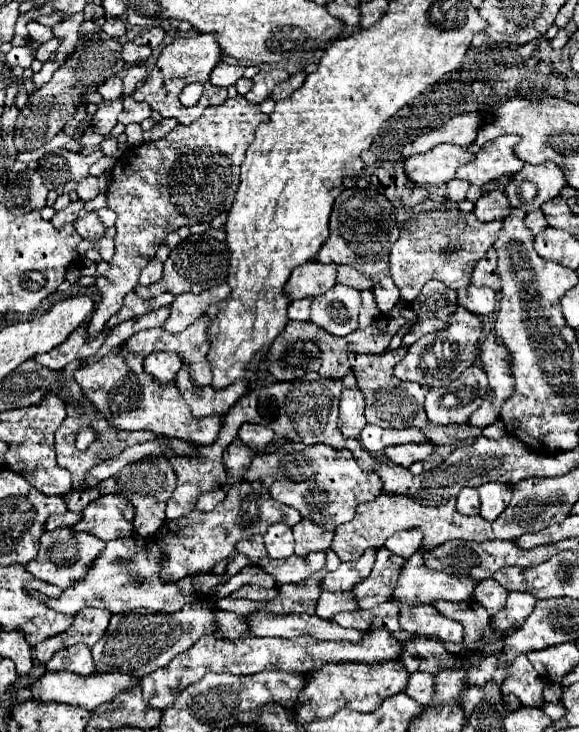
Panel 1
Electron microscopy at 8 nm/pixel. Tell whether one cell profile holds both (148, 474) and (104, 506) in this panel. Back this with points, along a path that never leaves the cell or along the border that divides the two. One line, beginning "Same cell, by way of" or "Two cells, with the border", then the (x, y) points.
Two cells, with the border (82, 512), (89, 503), (103, 495), (124, 495), (135, 508), (134, 534)

